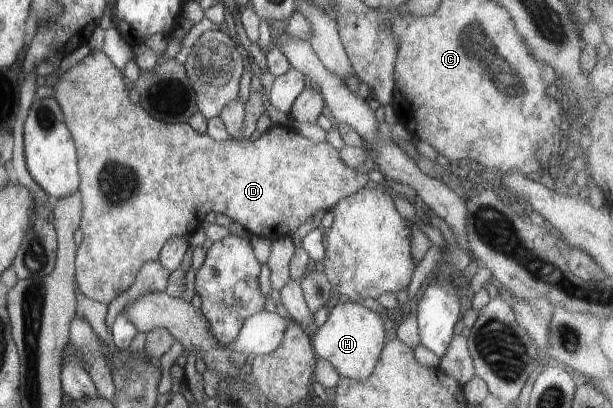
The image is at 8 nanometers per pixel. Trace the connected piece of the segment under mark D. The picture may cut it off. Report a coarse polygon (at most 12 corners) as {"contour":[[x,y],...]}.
{"contour":[[102,51],[49,83],[75,284],[108,305],[226,214],[273,241],[370,184],[272,124],[217,141],[130,102]]}

